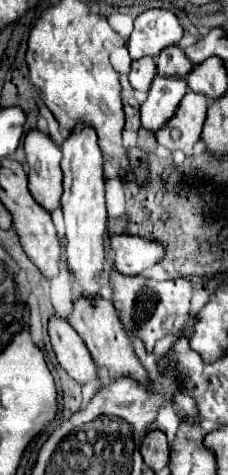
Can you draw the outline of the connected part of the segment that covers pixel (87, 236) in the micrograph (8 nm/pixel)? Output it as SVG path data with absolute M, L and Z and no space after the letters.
M74 125L70 135L62 143L62 211L66 221L66 239L68 239L68 263L74 275L76 287L94 297L98 293L96 275L102 271L104 263L104 239L106 239L106 177L104 177L104 157L98 149L98 135L86 125Z

